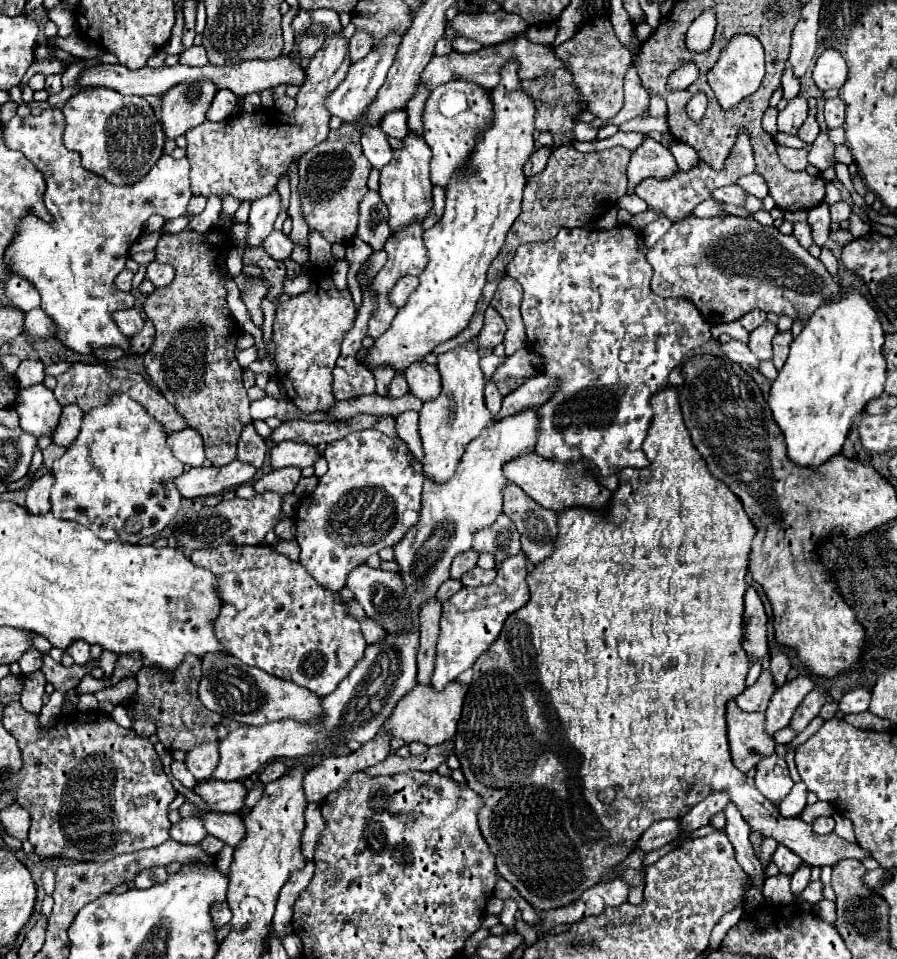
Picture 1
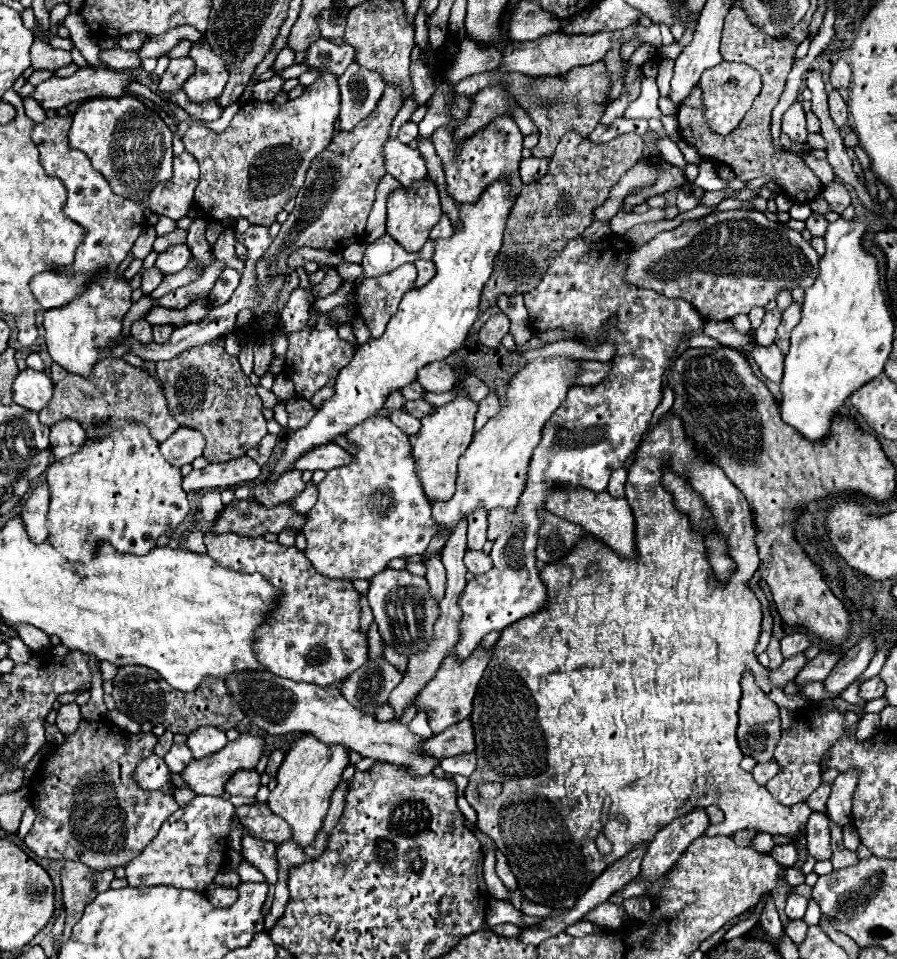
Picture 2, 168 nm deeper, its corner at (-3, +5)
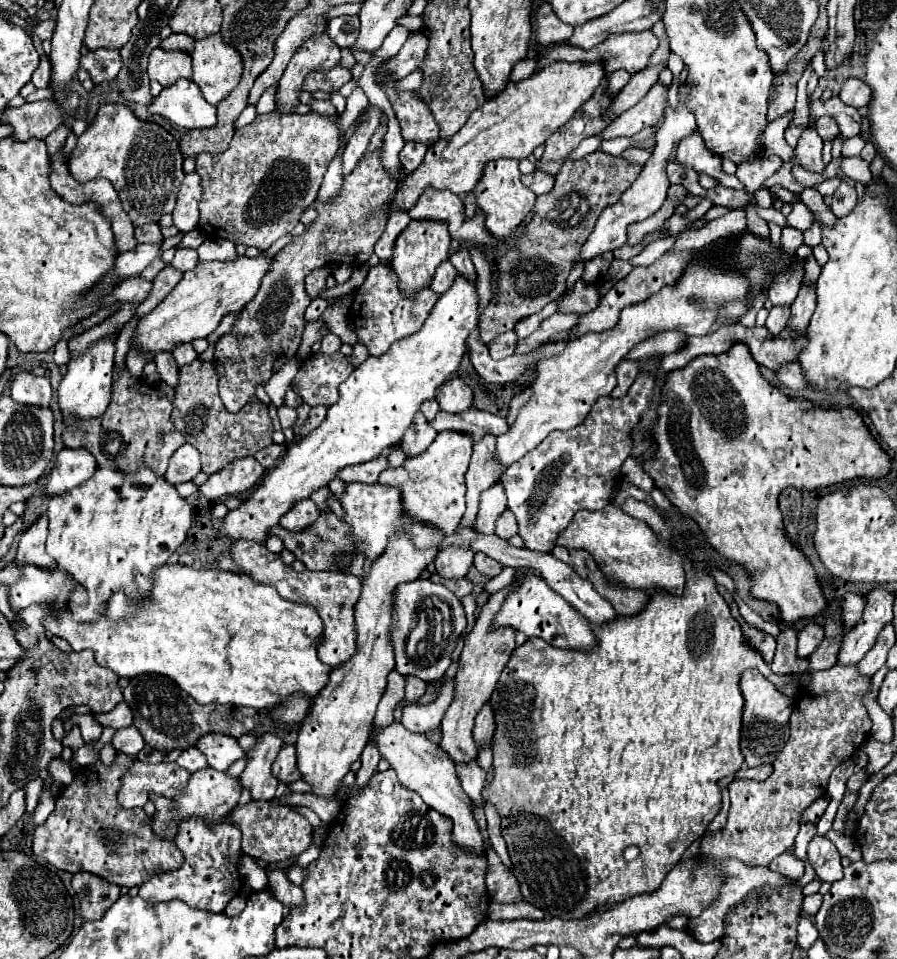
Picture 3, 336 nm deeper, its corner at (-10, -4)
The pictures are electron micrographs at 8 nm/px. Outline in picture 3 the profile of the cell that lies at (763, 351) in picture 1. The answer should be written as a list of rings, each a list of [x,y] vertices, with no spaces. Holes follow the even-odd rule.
[[[773,307],[773,309],[769,311],[769,317],[767,317],[765,327],[767,327],[773,335],[779,335],[779,333],[785,329],[787,319],[789,319],[789,307]]]

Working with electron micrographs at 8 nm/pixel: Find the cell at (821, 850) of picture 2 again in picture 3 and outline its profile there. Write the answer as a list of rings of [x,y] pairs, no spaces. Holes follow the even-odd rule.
[[[813,837],[809,843],[809,861],[821,881],[839,881],[843,877],[841,855],[827,837]]]

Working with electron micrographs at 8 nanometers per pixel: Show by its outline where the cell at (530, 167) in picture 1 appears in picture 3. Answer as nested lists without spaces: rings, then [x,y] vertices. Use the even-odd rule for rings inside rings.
[[[535,169],[533,173],[523,175],[521,181],[523,181],[523,185],[529,187],[535,195],[543,195],[543,193],[549,193],[549,191],[553,189],[555,177],[549,175],[549,173],[543,173],[543,171],[539,171],[539,169]]]

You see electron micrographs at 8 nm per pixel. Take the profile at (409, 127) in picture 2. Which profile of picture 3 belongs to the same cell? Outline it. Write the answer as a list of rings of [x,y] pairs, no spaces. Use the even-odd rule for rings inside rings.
[[[407,141],[405,143],[405,147],[399,153],[399,159],[401,159],[405,173],[411,173],[413,169],[417,169],[421,165],[425,151],[427,151],[427,145],[419,145],[419,141]]]

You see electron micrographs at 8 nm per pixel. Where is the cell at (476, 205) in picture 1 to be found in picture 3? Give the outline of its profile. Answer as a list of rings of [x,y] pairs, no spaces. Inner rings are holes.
[[[457,275],[451,289],[437,299],[427,321],[417,333],[395,341],[385,355],[369,357],[345,383],[341,383],[339,401],[327,409],[325,421],[287,449],[281,465],[267,473],[241,507],[227,513],[219,533],[229,539],[265,543],[267,531],[279,523],[291,505],[309,497],[319,487],[325,487],[331,479],[335,479],[339,469],[371,461],[389,445],[399,443],[421,403],[425,399],[433,399],[449,375],[459,369],[467,351],[467,337],[477,323],[477,281]]]

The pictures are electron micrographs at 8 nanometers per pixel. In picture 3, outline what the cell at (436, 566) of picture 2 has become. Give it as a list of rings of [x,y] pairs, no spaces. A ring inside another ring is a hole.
[[[447,547],[447,549],[441,549],[437,553],[433,563],[435,563],[439,577],[443,577],[443,579],[463,579],[473,565],[473,551],[471,549]]]

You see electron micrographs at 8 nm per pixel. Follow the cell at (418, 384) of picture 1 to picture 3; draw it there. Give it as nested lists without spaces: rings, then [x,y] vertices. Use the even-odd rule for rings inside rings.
[[[449,379],[439,387],[439,393],[435,397],[441,405],[441,411],[447,413],[461,413],[471,407],[473,403],[473,391],[461,381],[461,379]]]

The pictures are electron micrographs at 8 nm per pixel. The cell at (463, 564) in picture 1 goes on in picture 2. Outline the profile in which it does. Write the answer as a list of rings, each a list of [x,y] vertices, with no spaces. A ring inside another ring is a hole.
[[[478,506],[476,512],[472,512],[468,516],[468,548],[482,550],[482,546],[486,542],[486,528],[488,528],[486,516],[488,516],[488,512],[482,506]]]

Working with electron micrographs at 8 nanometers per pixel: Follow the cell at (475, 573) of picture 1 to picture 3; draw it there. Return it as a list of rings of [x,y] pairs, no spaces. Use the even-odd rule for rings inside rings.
[[[477,553],[475,555],[475,559],[473,559],[473,567],[481,573],[481,575],[485,575],[485,577],[497,577],[499,573],[501,573],[501,565],[495,561],[495,559],[491,559],[491,557],[487,557],[487,555],[483,555],[483,553]]]

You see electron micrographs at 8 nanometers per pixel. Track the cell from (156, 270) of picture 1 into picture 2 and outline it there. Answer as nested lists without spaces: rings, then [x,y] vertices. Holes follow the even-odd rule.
[[[186,244],[170,246],[170,248],[164,250],[162,254],[158,254],[156,268],[160,268],[166,276],[168,276],[168,274],[174,274],[174,272],[180,272],[180,270],[188,264],[190,256],[192,256],[192,252],[188,250]]]

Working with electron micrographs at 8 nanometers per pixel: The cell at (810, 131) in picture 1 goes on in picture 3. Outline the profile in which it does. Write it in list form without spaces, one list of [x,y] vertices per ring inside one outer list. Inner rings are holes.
[[[819,117],[819,121],[815,121],[815,129],[823,141],[833,141],[839,137],[839,127],[831,117]]]

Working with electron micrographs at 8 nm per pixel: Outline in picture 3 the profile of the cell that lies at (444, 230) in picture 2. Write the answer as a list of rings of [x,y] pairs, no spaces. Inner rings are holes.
[[[463,247],[463,249],[459,249],[457,253],[453,253],[451,257],[449,257],[449,261],[455,265],[455,269],[461,273],[461,275],[465,275],[467,279],[475,279],[477,275],[475,275],[475,267],[473,267],[473,263],[471,263],[471,259],[469,259],[469,251]]]

